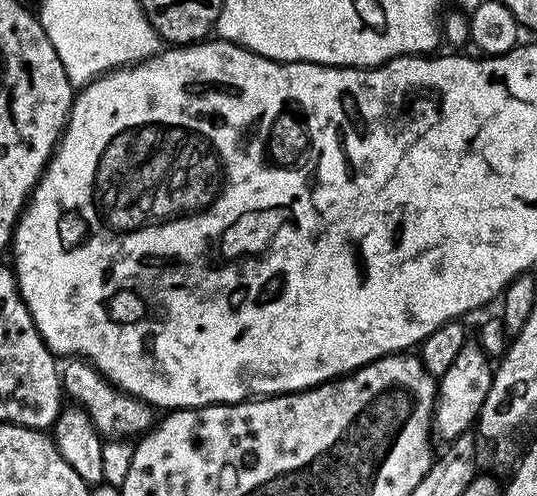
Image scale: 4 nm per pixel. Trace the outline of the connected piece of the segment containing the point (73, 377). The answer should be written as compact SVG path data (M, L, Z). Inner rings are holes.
M69 359L63 365L63 389L74 406L85 410L97 432L109 439L125 439L129 433L144 435L154 428L154 406L147 405L137 397L117 388L105 378L89 361Z

